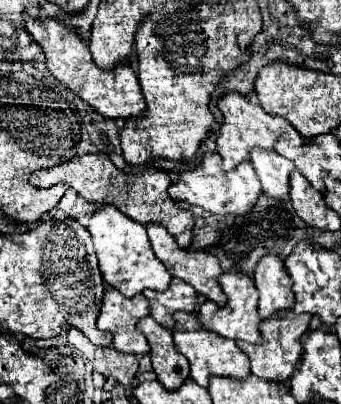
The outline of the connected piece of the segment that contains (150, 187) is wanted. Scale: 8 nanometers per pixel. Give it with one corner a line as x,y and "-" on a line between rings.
88,153
82,157
74,157
68,163
52,169
35,171
30,176
30,184
36,188
49,188
58,183
64,183
66,187
72,187
90,203
102,203
102,205
114,205
118,211
128,215
130,219
150,225
160,223
168,229
168,233
176,239
176,243
182,249
188,249
192,245
192,227
194,227
194,215
190,211
182,211
176,207
176,203
168,195
170,177
166,171
160,169
148,169
144,173
128,175
112,165
112,161
104,153

